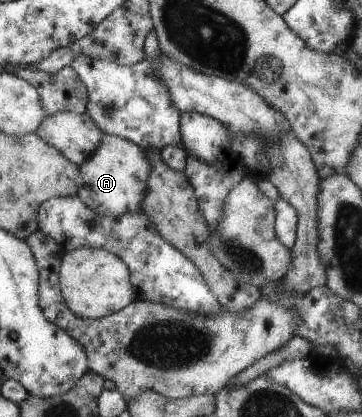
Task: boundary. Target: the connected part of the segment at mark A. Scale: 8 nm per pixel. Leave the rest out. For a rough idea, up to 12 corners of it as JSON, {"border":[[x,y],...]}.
{"border":[[103,134],[77,167],[75,195],[96,215],[140,211],[149,163]]}

